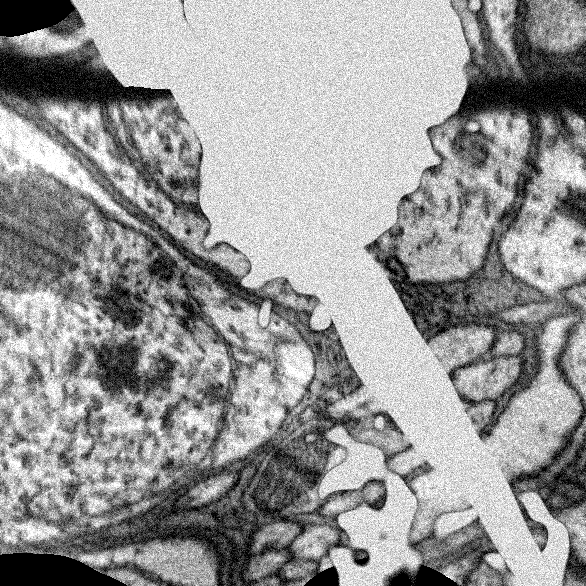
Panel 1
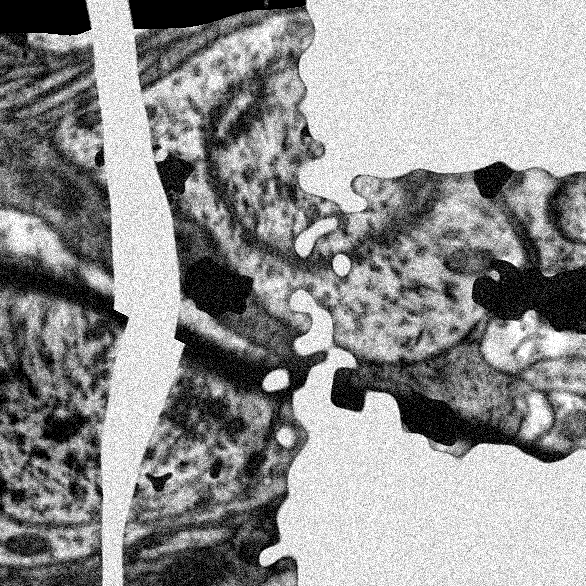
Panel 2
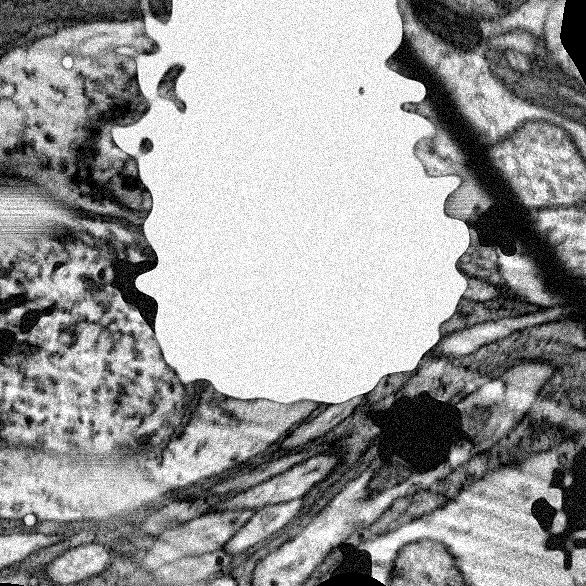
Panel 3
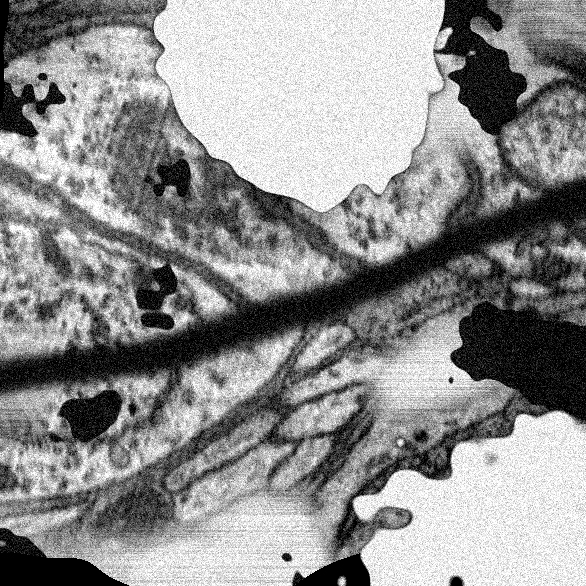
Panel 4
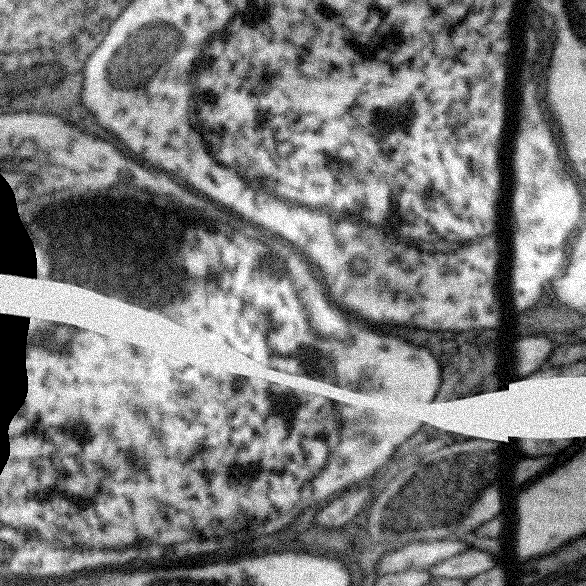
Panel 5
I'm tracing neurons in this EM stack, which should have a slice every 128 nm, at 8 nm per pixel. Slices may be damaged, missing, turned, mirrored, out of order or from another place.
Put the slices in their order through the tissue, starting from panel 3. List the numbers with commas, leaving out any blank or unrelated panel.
3, 4, 2, 1, 5

